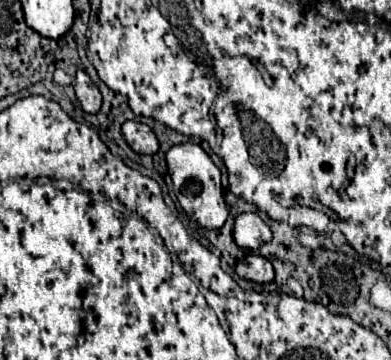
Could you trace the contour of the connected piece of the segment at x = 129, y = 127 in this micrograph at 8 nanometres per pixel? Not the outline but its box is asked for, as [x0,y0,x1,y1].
[123,120,159,154]

